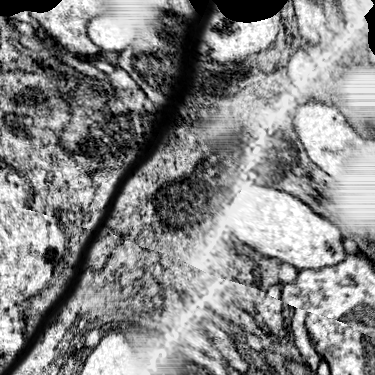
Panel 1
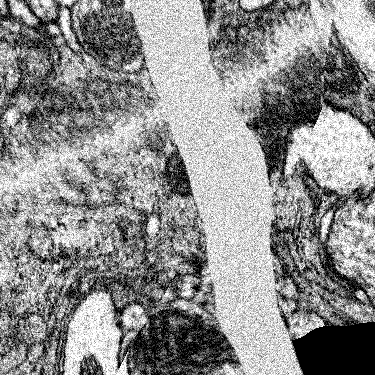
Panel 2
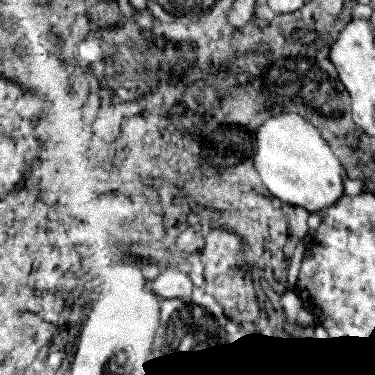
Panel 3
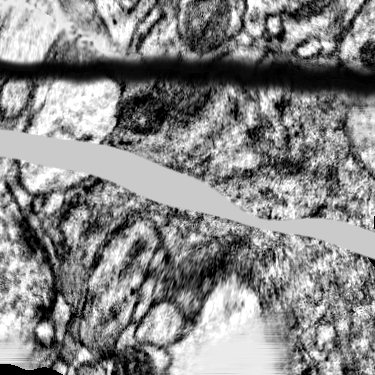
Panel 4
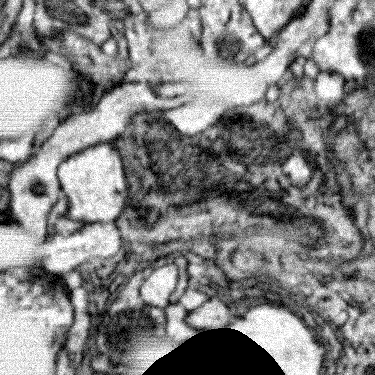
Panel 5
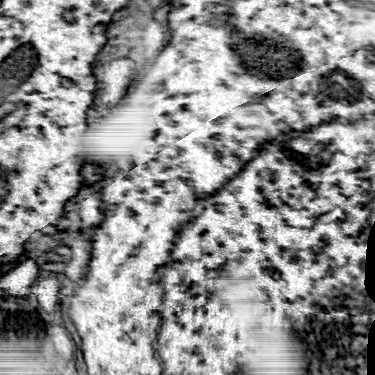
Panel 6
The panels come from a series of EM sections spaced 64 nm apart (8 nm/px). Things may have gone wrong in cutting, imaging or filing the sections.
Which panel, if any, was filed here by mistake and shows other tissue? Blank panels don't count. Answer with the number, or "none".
6

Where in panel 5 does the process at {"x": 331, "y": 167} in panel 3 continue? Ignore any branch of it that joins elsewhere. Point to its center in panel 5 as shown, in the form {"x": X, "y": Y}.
{"x": 91, "y": 189}

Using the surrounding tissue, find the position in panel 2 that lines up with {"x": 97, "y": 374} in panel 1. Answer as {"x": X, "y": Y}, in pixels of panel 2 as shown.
{"x": 88, "y": 323}

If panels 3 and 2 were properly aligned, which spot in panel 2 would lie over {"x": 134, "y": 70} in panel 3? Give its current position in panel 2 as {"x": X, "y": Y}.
{"x": 68, "y": 128}

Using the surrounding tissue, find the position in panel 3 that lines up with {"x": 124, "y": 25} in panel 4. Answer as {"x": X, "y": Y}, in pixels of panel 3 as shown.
{"x": 283, "y": 1}

